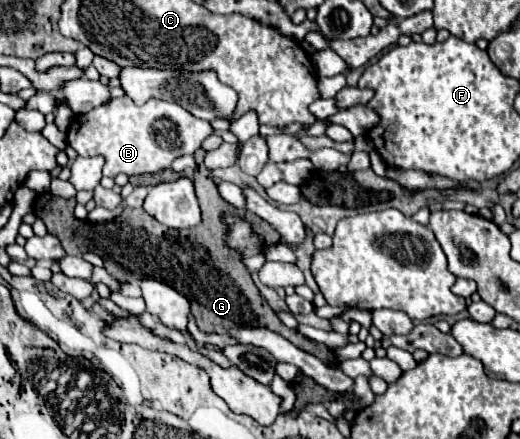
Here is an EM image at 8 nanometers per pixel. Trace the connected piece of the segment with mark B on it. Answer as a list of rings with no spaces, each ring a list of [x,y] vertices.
[[[129,96],[111,98],[111,102],[93,108],[87,114],[75,116],[67,132],[67,142],[79,156],[105,156],[105,176],[139,176],[155,174],[171,166],[179,156],[193,154],[201,148],[203,140],[213,134],[207,120],[199,120],[175,102],[149,98],[145,104],[135,104]]]

